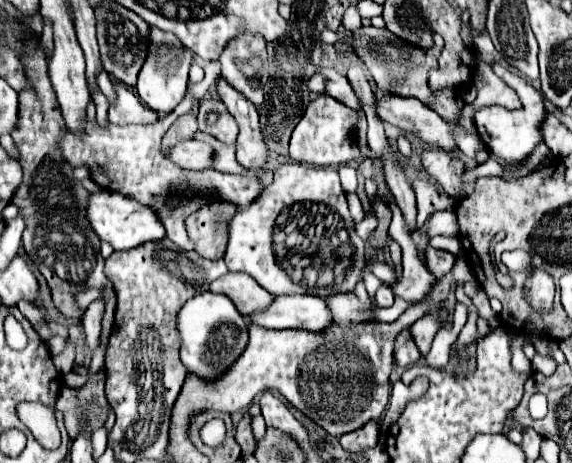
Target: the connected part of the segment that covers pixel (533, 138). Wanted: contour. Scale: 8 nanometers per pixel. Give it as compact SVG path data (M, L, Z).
M495 63L495 73L511 87L511 89L519 89L519 97L521 101L525 103L523 111L509 111L505 107L499 107L499 105L491 105L491 107L483 107L479 111L475 111L475 125L477 125L477 131L483 139L483 143L487 145L487 149L491 151L493 157L499 157L501 161L505 163L521 163L531 151L533 147L541 141L541 135L539 135L539 123L545 115L545 107L543 107L543 97L541 93L529 85L523 77L511 73L509 69L505 69L503 65Z

